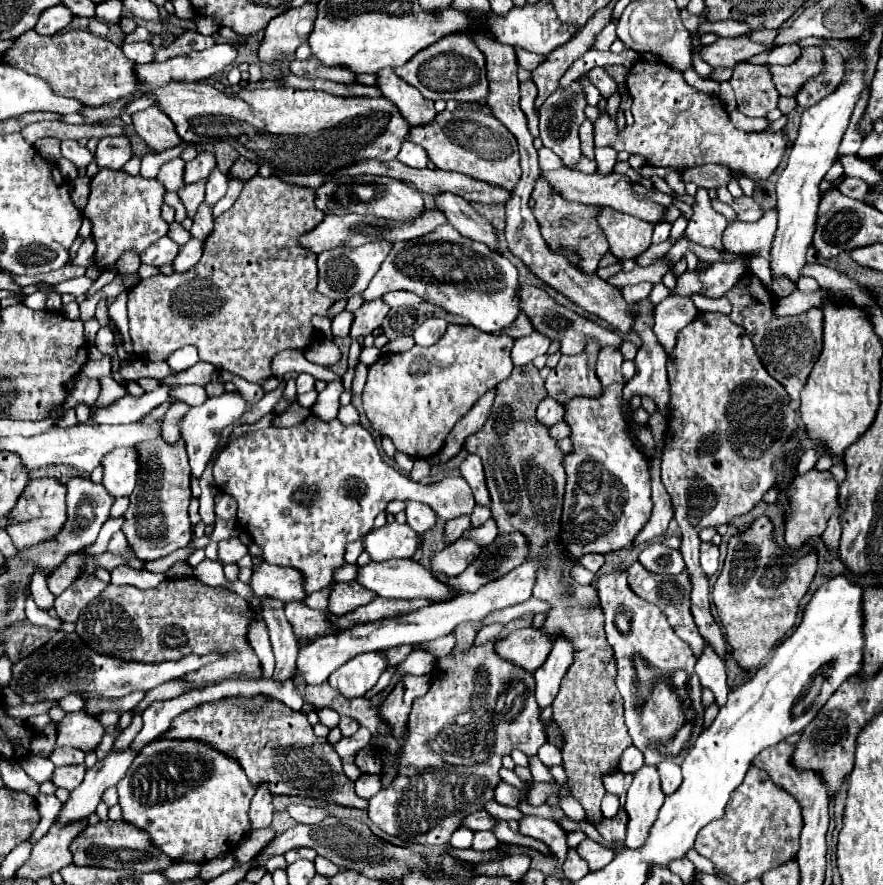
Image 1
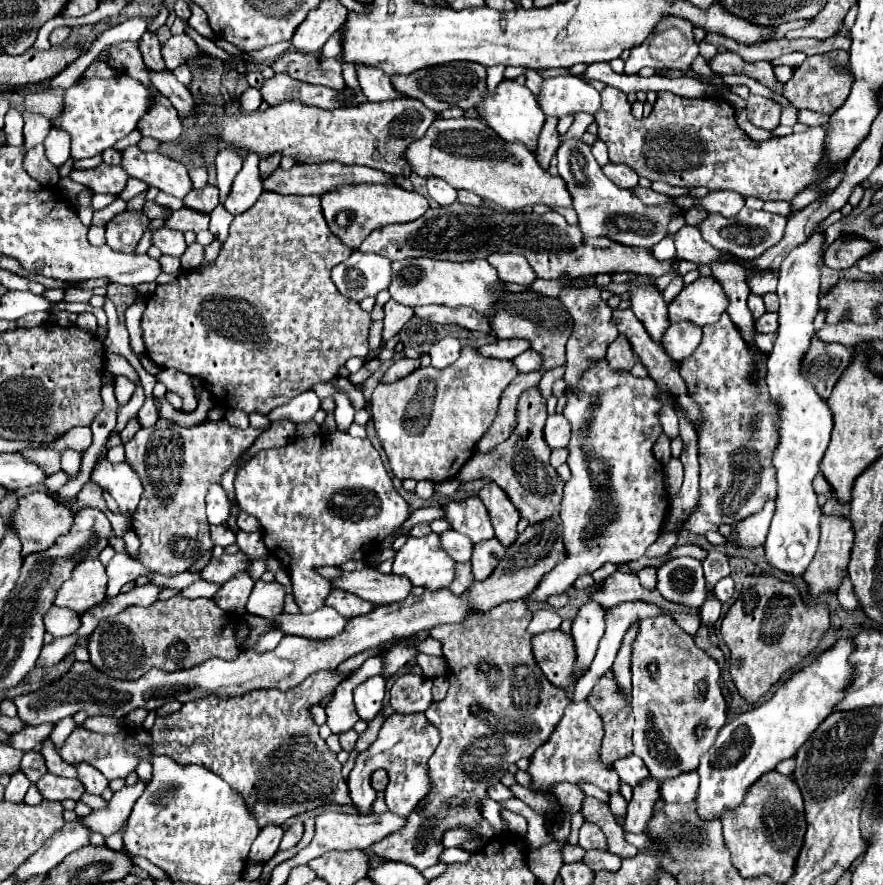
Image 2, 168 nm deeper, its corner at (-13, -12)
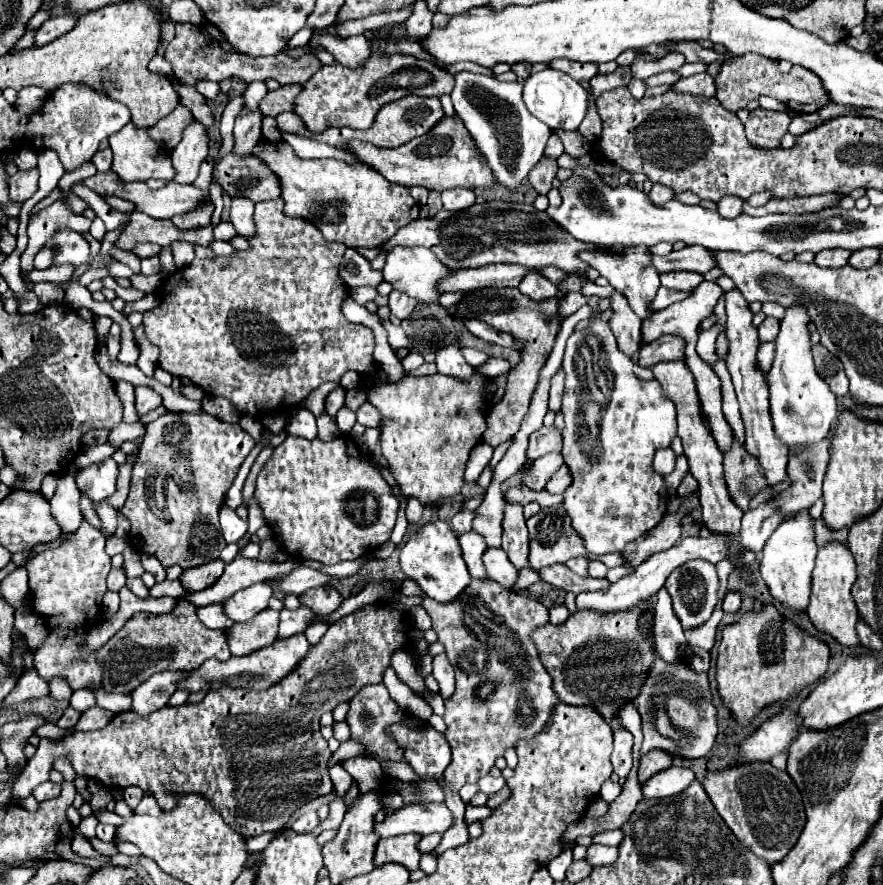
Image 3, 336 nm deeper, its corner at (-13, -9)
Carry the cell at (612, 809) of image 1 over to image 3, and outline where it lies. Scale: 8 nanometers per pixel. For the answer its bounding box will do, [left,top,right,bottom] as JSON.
[600,779,622,801]

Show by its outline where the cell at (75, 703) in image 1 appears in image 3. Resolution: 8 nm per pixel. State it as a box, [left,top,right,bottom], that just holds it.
[70,689,96,713]

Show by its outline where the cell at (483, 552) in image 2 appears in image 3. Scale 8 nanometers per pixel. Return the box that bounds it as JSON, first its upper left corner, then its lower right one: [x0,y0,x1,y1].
[484,549,518,589]

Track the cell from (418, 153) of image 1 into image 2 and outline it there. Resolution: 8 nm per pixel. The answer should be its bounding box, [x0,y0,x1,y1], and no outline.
[426,176,456,206]

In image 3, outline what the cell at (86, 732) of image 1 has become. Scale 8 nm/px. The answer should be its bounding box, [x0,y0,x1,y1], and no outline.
[8,603,412,839]

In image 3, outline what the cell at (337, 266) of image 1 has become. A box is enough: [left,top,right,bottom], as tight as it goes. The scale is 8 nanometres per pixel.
[340,249,382,289]

